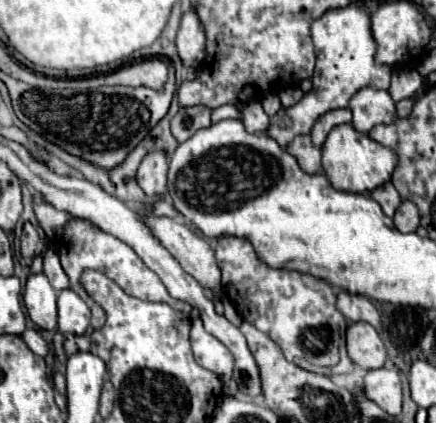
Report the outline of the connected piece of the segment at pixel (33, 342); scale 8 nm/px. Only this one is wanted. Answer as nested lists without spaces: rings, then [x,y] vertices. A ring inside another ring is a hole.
[[[26,329],[26,331],[22,333],[22,339],[26,341],[26,345],[28,345],[36,355],[44,357],[44,355],[48,353],[48,345],[46,345],[46,341],[42,339],[42,335],[40,335],[38,331],[34,331],[34,329]]]

